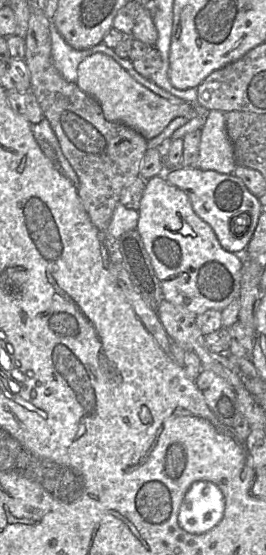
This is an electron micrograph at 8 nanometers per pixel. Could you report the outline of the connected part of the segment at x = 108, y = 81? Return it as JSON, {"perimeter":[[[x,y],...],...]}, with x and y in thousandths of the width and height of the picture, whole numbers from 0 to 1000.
{"perimeter":[[[387,95],[323,103],[297,115],[289,132],[289,155],[376,187],[406,218],[466,223],[526,240],[549,252],[594,245],[662,211],[722,214],[778,202],[729,187],[650,187],[594,173],[523,151],[440,112]]]}

